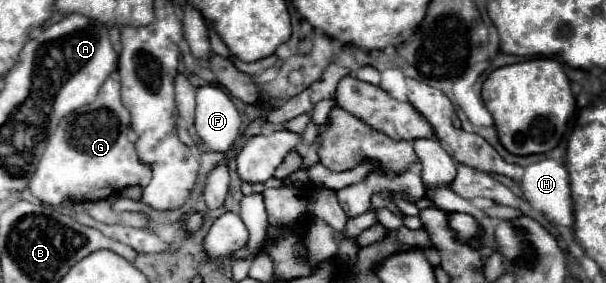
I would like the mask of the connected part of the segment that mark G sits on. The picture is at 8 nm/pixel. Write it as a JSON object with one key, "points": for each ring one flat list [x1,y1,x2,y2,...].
{"points":[[114,72,106,78,92,104,68,114,58,124,26,190,44,204,60,206,64,198,76,202,100,200,128,186,146,186,150,166,138,162,134,144,128,140,128,126,130,114,120,100,120,76]]}

